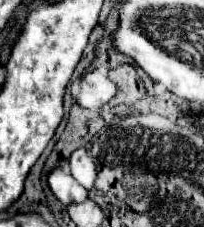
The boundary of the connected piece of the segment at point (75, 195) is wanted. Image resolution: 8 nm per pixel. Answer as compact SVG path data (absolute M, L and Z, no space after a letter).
M55 168L49 174L49 188L57 196L57 200L63 202L63 204L67 204L67 206L71 202L83 202L83 200L87 200L87 190L83 186L79 186L79 182L69 172L65 172L61 168Z

